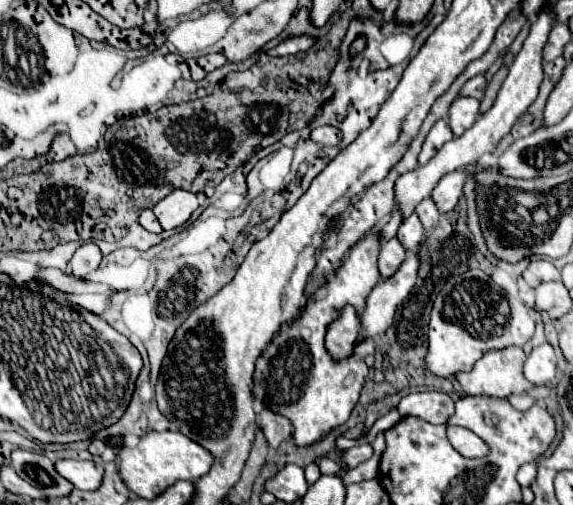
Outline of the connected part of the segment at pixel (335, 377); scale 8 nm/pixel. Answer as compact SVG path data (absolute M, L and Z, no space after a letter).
M369 231L361 241L357 241L349 249L347 257L343 259L343 265L327 283L327 295L307 305L305 315L299 321L293 321L289 323L289 327L283 327L279 337L275 337L275 341L263 351L263 357L259 357L259 361L255 363L253 395L257 397L261 391L265 407L279 411L293 423L293 427L297 427L293 439L299 447L311 445L319 441L327 431L343 425L361 397L361 389L369 373L369 367L365 365L363 357L373 355L375 343L357 341L353 357L335 363L331 355L323 349L323 333L327 331L327 325L335 319L335 313L343 309L343 305L355 305L357 311L363 311L367 295L381 279L377 271L377 255L379 235Z

